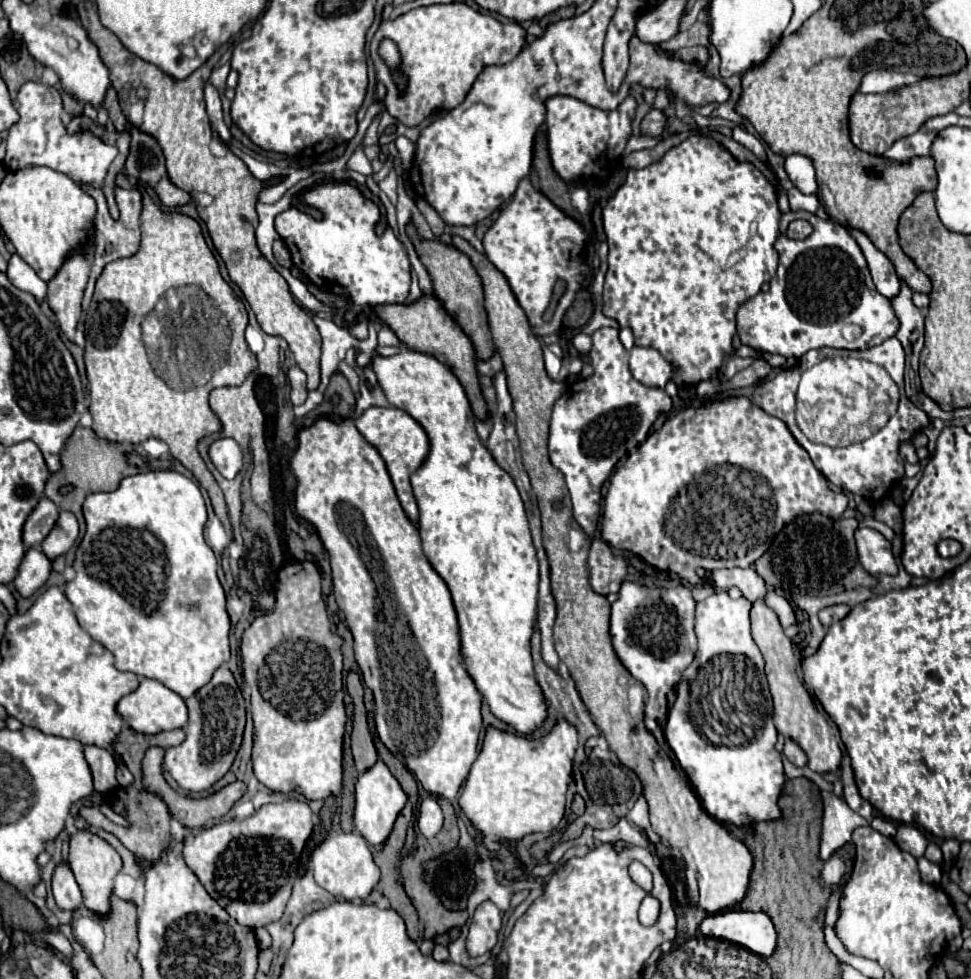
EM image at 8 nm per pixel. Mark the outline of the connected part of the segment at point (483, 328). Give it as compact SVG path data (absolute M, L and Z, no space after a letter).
M407 226L407 236L413 242L419 260L423 262L423 266L427 268L431 280L433 280L433 294L435 298L443 304L443 308L447 310L447 314L451 318L455 318L455 322L461 326L461 330L469 336L469 340L475 346L477 358L479 360L489 360L495 352L493 340L491 340L491 332L489 332L489 324L487 324L487 312L483 308L483 286L481 286L481 278L475 272L471 260L455 250L453 246L447 246L443 242L437 240L421 240L415 232L413 226Z

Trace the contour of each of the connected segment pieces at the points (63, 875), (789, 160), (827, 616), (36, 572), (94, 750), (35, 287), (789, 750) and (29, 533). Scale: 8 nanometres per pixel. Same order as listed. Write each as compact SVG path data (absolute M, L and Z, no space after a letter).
M61 864L55 870L55 876L53 876L53 896L55 896L57 906L61 910L65 910L65 912L75 912L75 910L79 910L83 906L81 890L79 890L79 886L75 882L75 876L71 874L67 864Z
M791 154L785 158L785 172L793 186L803 192L803 194L815 194L817 190L817 180L815 180L815 170L809 158L801 154Z
M837 604L837 606L829 606L829 608L823 608L819 612L819 620L823 624L823 628L829 628L831 624L843 620L849 612L849 606L843 606L843 604Z
M29 548L19 566L19 574L13 582L15 590L23 598L33 596L47 582L49 572L51 572L51 562L47 560L47 556L35 548Z
M85 746L85 758L87 758L87 764L93 774L95 790L101 794L113 790L117 786L117 780L115 780L117 764L115 764L111 752L105 748L99 748L99 746Z
M13 254L7 264L7 278L13 282L13 286L23 292L29 292L39 304L43 304L47 296L47 284L35 274L35 270L19 254Z
M787 738L787 742L785 742L785 756L797 766L797 768L803 768L805 764L807 764L807 756L805 756L805 752L791 740L791 738Z
M41 498L41 502L31 512L31 516L27 518L25 528L23 528L25 546L33 546L33 544L43 542L43 538L55 526L57 518L59 518L59 508L55 506L55 502L49 500L49 498Z

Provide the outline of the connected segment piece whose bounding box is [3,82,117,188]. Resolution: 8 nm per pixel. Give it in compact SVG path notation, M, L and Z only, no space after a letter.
M25 82L15 98L15 108L19 112L19 122L9 130L7 138L7 154L5 168L9 172L17 172L29 166L47 166L69 176L75 184L89 184L95 188L103 186L107 170L117 156L115 146L107 146L99 142L99 138L91 138L91 134L73 134L69 136L65 126L61 124L63 102L61 94L47 84L41 82Z

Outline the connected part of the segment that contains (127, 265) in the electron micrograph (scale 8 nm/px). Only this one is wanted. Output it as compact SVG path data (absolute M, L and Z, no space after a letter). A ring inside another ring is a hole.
M145 194L141 212L141 248L131 258L121 258L119 262L111 262L105 266L95 286L87 324L89 334L85 334L85 366L91 396L89 412L93 416L95 434L109 442L139 444L149 438L167 442L171 454L183 466L187 466L199 480L199 484L209 492L215 514L225 524L227 532L231 532L223 492L211 472L205 468L205 462L197 452L197 442L207 434L221 432L221 420L209 408L209 392L219 386L243 384L243 380L257 368L257 358L247 348L243 336L247 328L247 310L233 288L221 278L217 260L213 258L213 252L201 236L201 226L185 214L159 210L155 202ZM187 284L195 284L211 296L217 308L225 314L233 336L225 366L219 368L205 386L197 386L191 390L173 390L153 372L149 364L147 350L141 338L141 322L143 316L147 316L155 308L157 300L163 298L169 288Z

